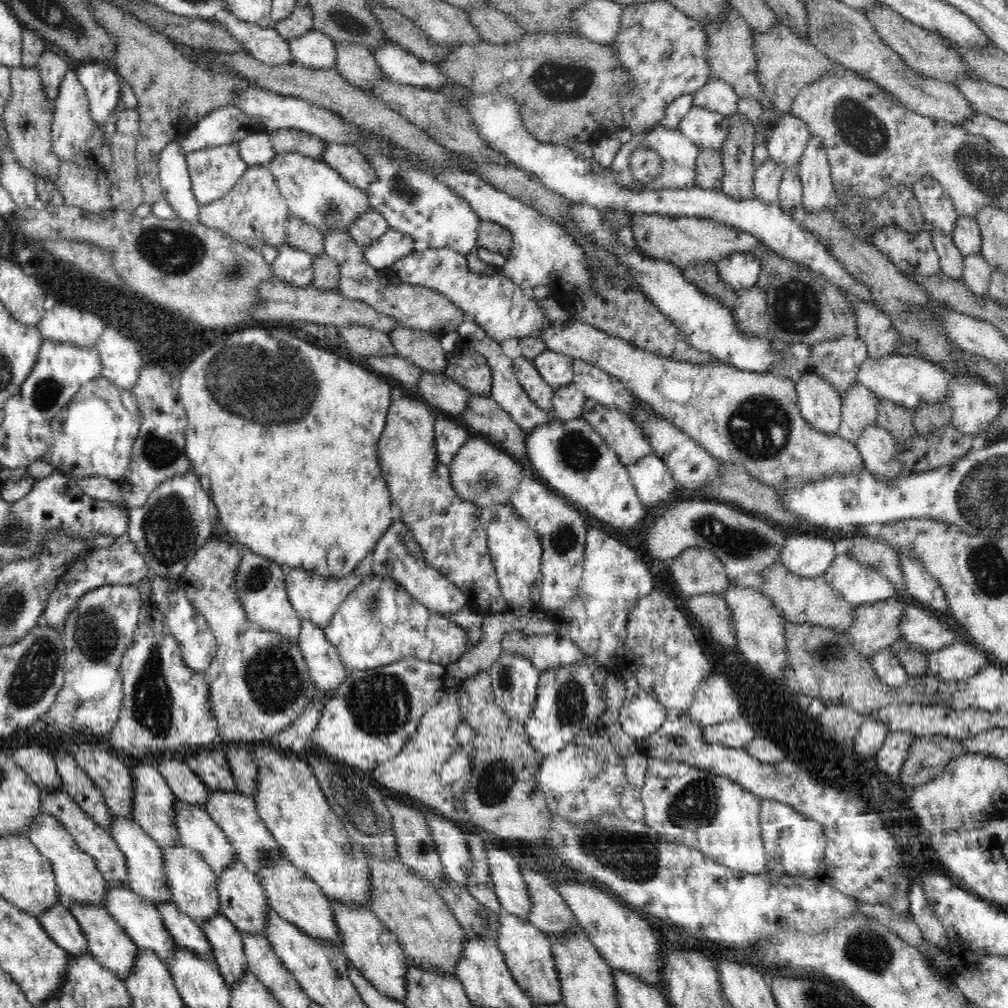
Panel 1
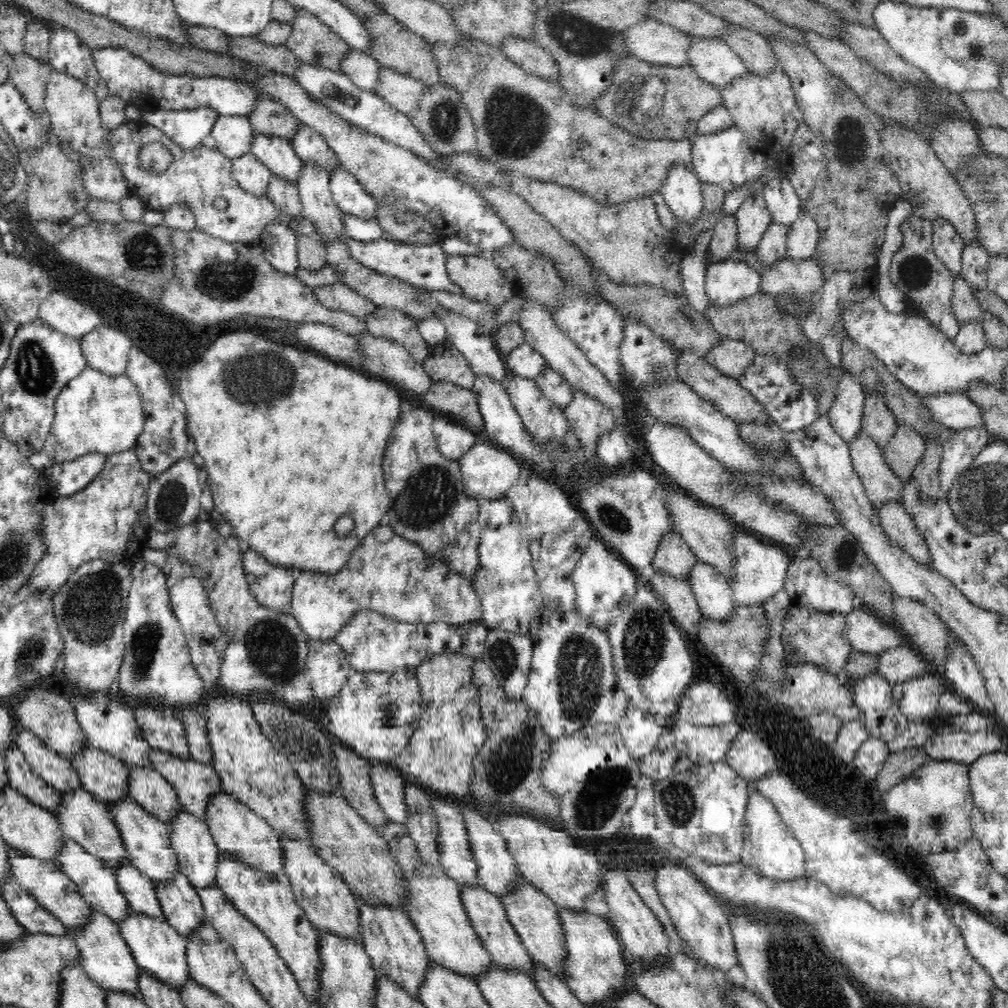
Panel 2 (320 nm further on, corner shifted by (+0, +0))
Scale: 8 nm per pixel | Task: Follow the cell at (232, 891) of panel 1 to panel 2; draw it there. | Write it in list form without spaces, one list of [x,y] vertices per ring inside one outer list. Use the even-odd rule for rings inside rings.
[[[182,809],[172,819],[172,824],[167,824],[167,830],[170,836],[170,845],[172,845],[178,859],[179,872],[191,880],[194,888],[216,886],[216,865],[220,850],[206,822]]]

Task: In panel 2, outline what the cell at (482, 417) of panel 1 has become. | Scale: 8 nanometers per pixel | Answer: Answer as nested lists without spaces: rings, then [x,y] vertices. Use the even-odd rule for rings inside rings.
[[[432,381],[425,395],[425,407],[432,407],[442,414],[454,414],[464,419],[463,427],[472,433],[484,433],[484,419],[478,401],[470,389],[460,388],[446,381]]]

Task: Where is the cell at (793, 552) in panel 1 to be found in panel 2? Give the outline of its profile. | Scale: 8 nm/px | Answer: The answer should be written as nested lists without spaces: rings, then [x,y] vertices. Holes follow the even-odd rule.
[[[741,529],[733,536],[731,555],[734,558],[733,574],[735,575],[729,581],[729,585],[737,608],[761,604],[783,589],[788,566],[794,559],[794,555],[784,548]]]

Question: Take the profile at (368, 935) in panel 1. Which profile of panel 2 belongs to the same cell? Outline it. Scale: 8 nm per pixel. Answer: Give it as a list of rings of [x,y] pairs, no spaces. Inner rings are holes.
[[[280,836],[280,843],[282,843],[283,849],[283,869],[289,878],[287,884],[291,885],[294,897],[296,897],[296,903],[304,910],[310,922],[329,933],[361,939],[359,929],[360,907],[356,903],[356,896],[354,896],[350,887],[342,880],[340,873],[329,864],[326,864],[326,861],[317,853],[317,850],[310,842],[299,842],[298,840],[291,840],[286,836]]]

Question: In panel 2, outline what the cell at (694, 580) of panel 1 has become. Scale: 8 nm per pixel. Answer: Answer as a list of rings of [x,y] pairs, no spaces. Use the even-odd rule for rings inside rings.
[[[674,531],[664,534],[656,549],[651,568],[664,571],[672,577],[684,577],[688,580],[689,572],[700,560],[690,550],[680,533]]]

